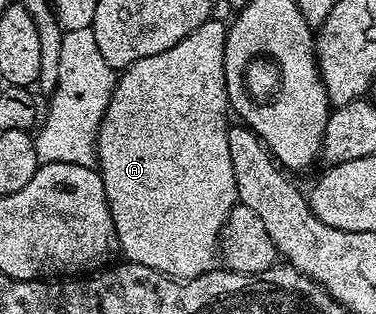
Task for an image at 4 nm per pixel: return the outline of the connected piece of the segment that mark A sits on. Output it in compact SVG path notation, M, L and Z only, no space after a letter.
M217 19L205 21L196 31L184 35L176 47L168 47L168 51L160 51L160 55L148 55L148 59L140 59L126 69L114 83L114 94L108 103L108 111L98 128L97 168L102 175L104 191L108 199L108 207L112 211L112 219L118 236L118 247L126 261L135 261L144 267L152 267L164 275L175 279L199 277L215 268L216 258L220 253L222 225L228 215L239 204L236 191L236 175L232 175L232 155L228 155L228 102L226 100L226 80L224 79L224 47L226 46L227 26L221 25Z

